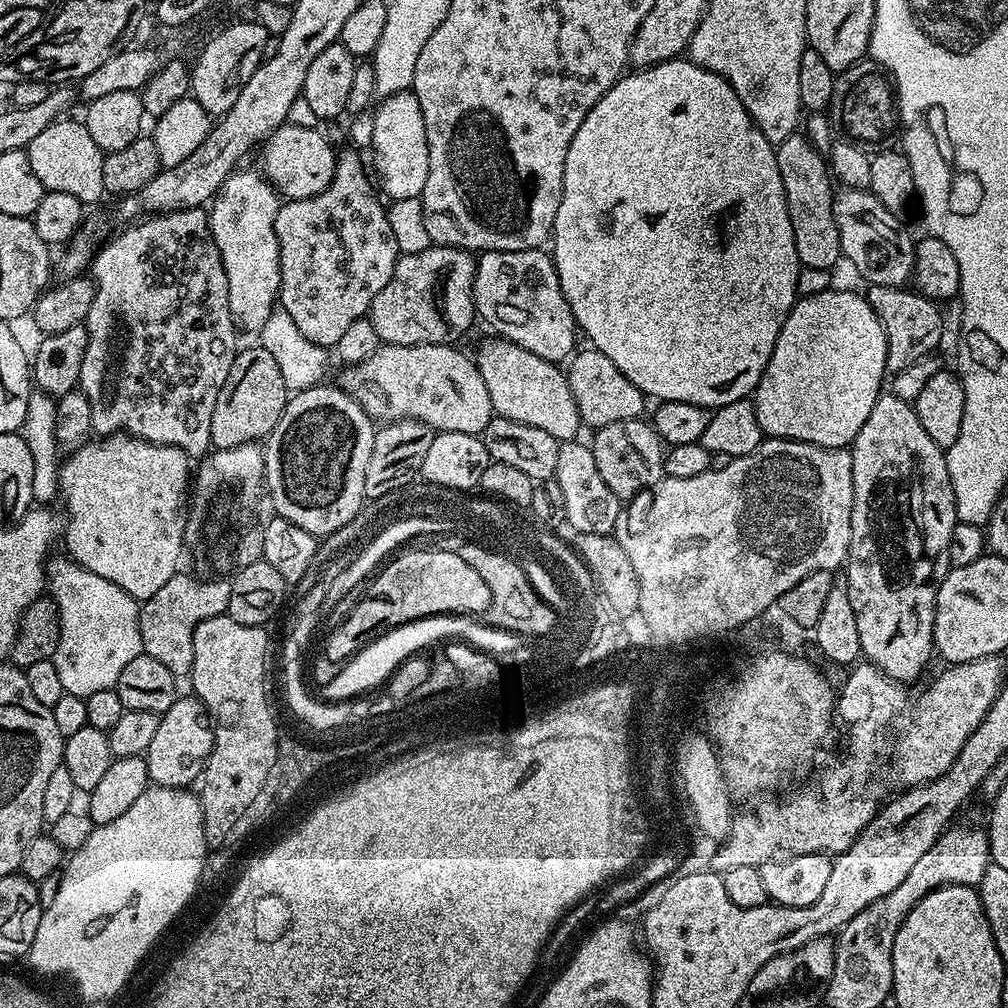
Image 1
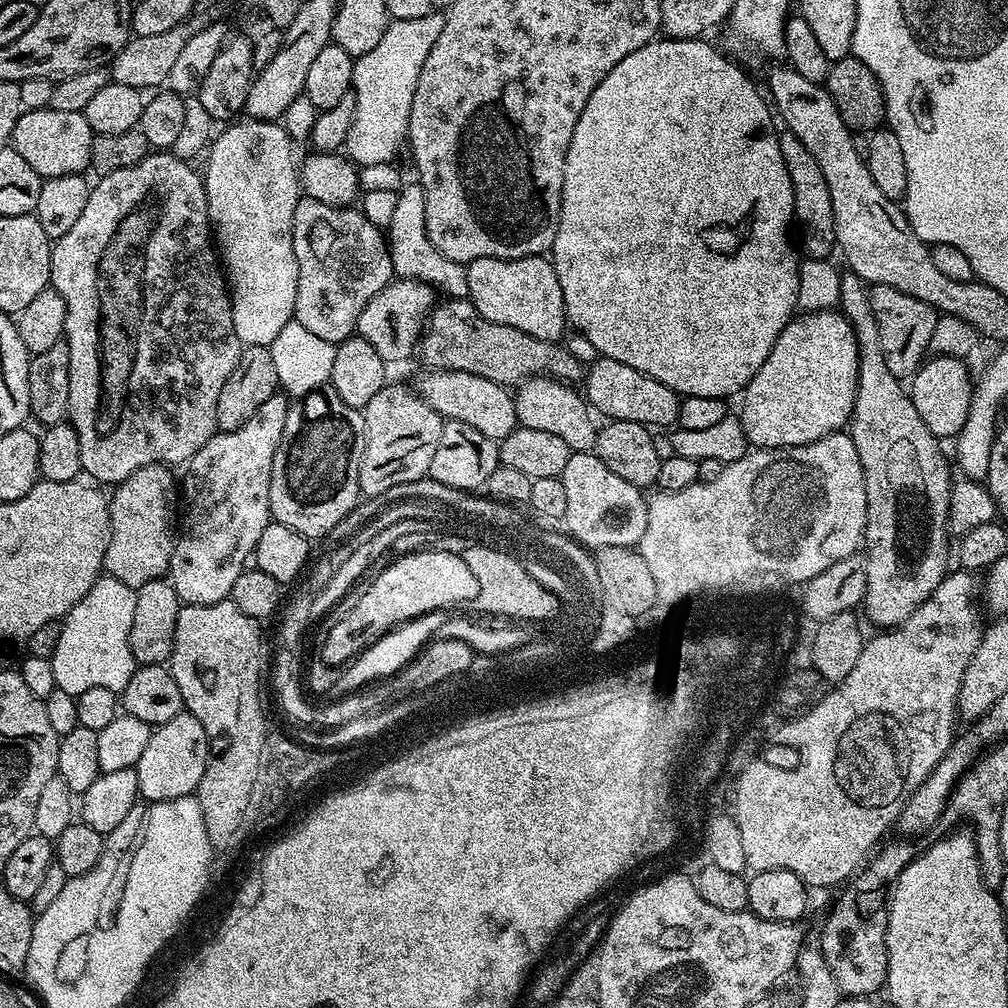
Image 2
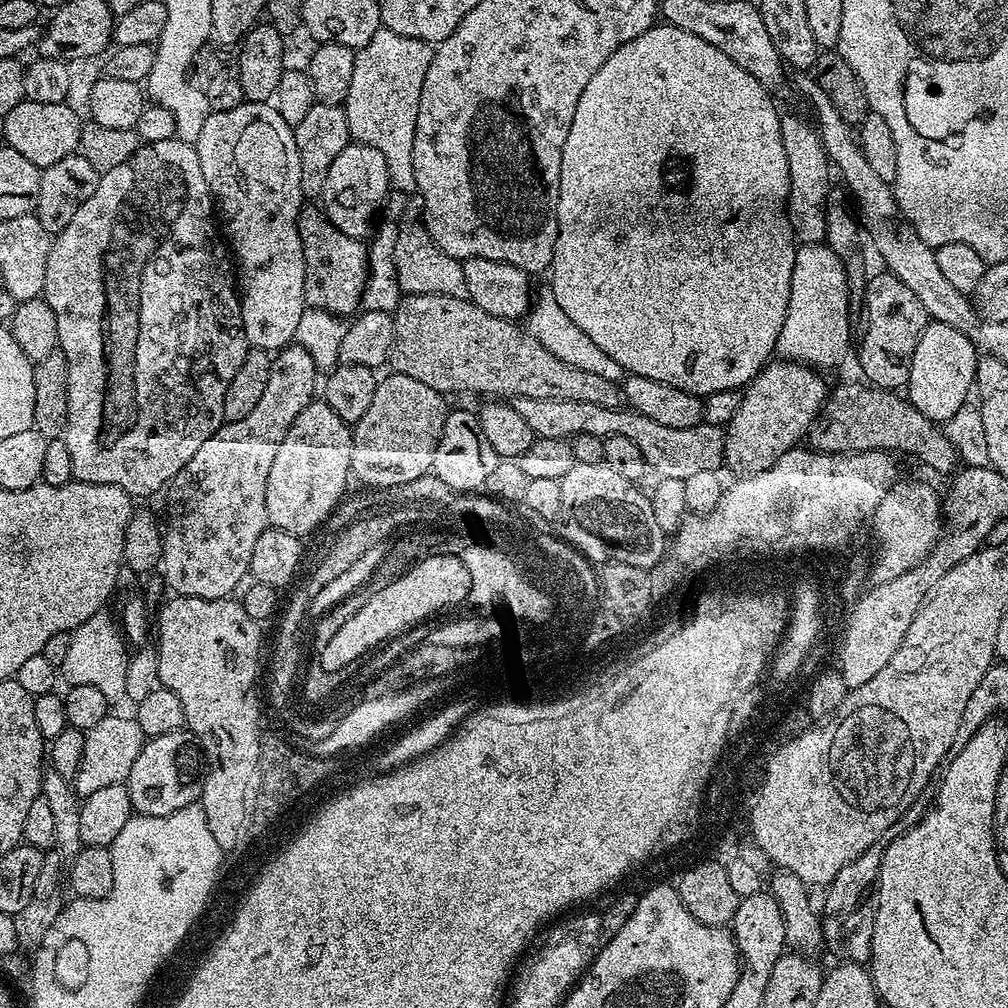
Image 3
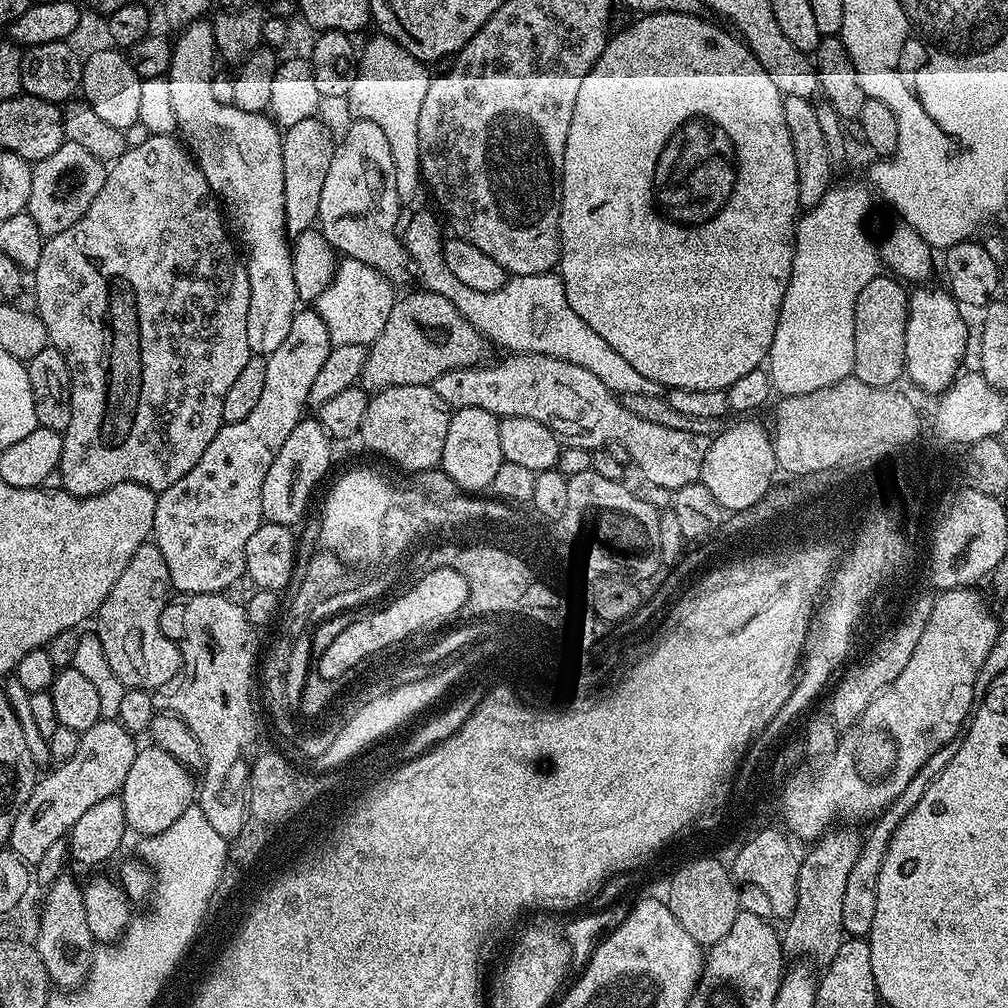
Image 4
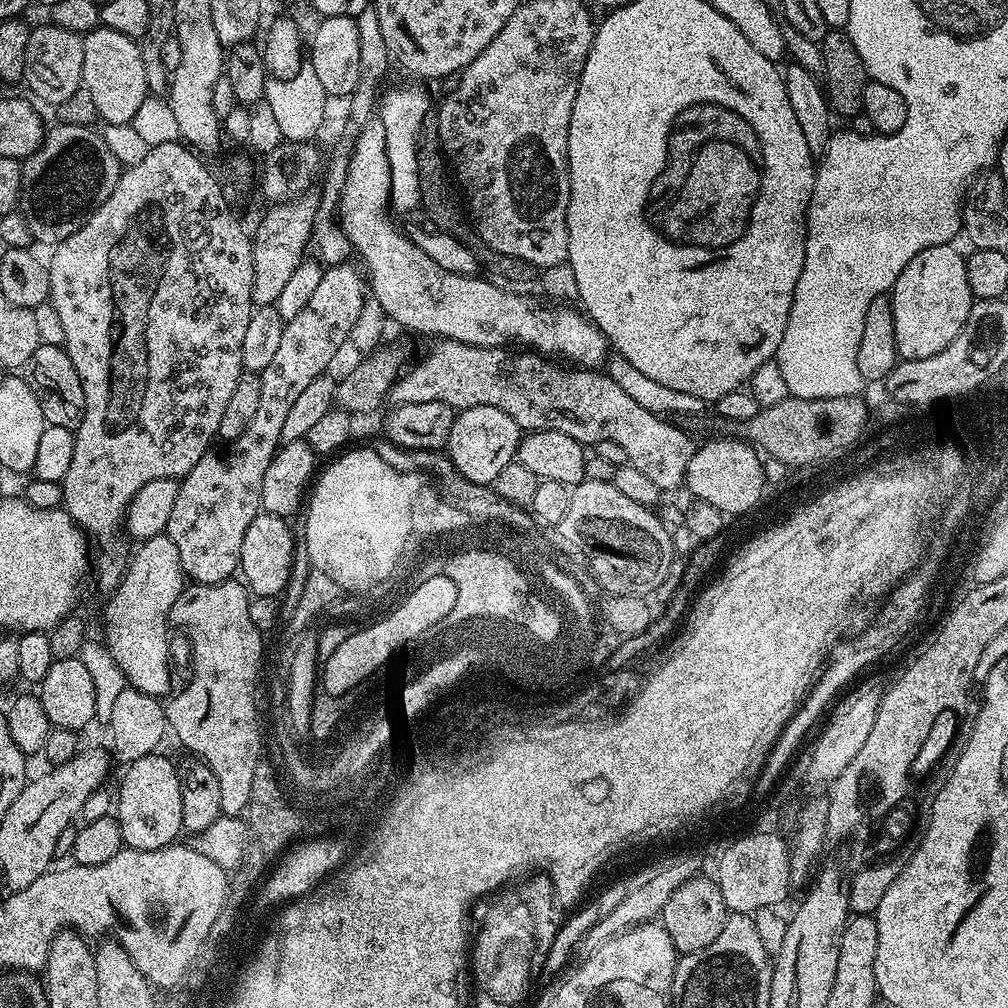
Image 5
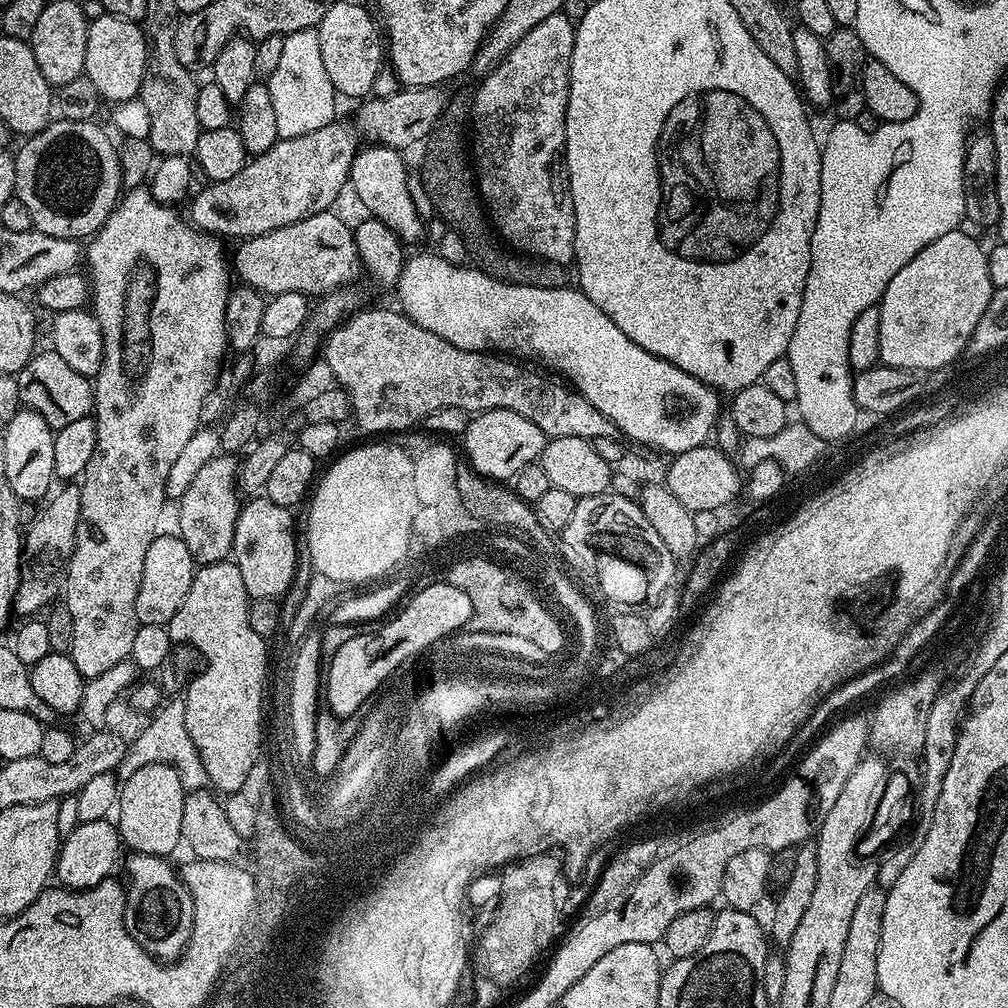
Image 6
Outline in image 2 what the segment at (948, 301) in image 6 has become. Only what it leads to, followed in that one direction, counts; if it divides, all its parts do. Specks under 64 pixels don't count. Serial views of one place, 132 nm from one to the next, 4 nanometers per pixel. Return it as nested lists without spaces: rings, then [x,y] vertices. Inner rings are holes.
[[[932,356],[925,359],[910,378],[910,395],[918,418],[926,422],[926,430],[938,438],[955,438],[966,426],[966,414],[970,414],[974,376],[968,373],[967,363],[953,356]]]

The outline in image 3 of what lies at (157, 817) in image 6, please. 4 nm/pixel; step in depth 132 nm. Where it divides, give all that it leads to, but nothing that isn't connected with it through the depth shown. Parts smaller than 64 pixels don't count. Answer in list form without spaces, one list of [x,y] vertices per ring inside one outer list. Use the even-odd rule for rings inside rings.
[[[188,730],[151,737],[145,743],[142,754],[138,754],[126,783],[132,811],[142,816],[174,814],[174,810],[182,810],[182,806],[197,803],[200,791],[204,788],[204,781],[202,749],[196,737]]]

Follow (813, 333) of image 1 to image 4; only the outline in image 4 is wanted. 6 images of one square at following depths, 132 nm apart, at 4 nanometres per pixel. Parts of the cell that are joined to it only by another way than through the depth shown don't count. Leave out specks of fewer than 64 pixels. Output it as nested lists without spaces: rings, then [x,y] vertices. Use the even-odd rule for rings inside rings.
[[[740,418],[737,424],[725,427],[723,430],[711,437],[706,450],[706,458],[702,460],[702,470],[699,481],[704,483],[707,489],[714,494],[714,498],[721,503],[723,509],[729,513],[736,513],[754,506],[759,499],[766,494],[769,487],[774,483],[777,475],[776,450],[772,447],[772,433],[767,427],[764,428],[756,421],[756,418]]]

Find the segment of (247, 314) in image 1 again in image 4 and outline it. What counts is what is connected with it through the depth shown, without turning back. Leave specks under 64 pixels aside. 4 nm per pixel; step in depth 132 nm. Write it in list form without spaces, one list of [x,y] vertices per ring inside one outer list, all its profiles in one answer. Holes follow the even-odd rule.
[[[208,18],[194,20],[190,24],[183,25],[181,32],[184,33],[178,38],[175,37],[172,45],[172,61],[166,77],[170,82],[170,99],[174,105],[176,127],[183,143],[196,157],[196,165],[200,167],[206,182],[216,193],[230,221],[231,231],[246,253],[250,278],[250,314],[246,318],[246,338],[253,354],[267,358],[274,350],[278,350],[278,346],[282,346],[286,334],[290,334],[290,322],[294,322],[298,311],[292,244],[284,217],[286,210],[286,178],[282,172],[284,138],[281,129],[265,113],[247,113],[233,104],[223,104],[213,98],[212,67],[218,64],[218,56],[212,20]]]

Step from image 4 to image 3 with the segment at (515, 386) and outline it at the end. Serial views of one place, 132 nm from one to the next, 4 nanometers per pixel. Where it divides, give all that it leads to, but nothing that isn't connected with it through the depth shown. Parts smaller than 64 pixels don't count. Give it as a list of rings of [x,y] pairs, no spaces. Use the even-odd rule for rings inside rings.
[[[518,397],[511,401],[512,408],[522,414],[524,421],[530,426],[533,437],[558,438],[568,440],[578,436],[621,436],[630,438],[638,450],[642,450],[642,458],[646,458],[649,469],[657,477],[678,478],[684,481],[693,473],[701,470],[720,470],[725,467],[724,433],[719,424],[702,423],[689,426],[686,430],[674,430],[671,426],[658,426],[641,412],[624,408],[603,408],[590,406],[590,402],[554,401],[546,398]]]

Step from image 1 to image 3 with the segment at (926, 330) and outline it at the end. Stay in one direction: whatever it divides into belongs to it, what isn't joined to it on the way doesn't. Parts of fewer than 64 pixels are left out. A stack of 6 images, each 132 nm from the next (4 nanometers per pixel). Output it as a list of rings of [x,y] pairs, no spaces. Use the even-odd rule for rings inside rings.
[[[880,270],[877,276],[869,275],[864,285],[864,333],[860,336],[860,372],[871,387],[885,390],[900,390],[910,378],[910,362],[914,362],[914,350],[918,350],[918,338],[929,326],[926,306],[918,302],[918,297],[907,288],[894,273]]]

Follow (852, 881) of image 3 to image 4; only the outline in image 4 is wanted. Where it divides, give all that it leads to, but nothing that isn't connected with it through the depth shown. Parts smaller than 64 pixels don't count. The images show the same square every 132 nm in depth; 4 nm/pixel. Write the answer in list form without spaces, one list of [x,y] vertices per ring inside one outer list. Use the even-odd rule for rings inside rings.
[[[955,743],[941,744],[940,749],[921,766],[918,774],[914,774],[914,778],[910,778],[910,784],[906,786],[906,790],[902,790],[902,794],[898,794],[898,798],[893,804],[875,817],[874,823],[871,825],[873,828],[869,830],[868,836],[866,832],[863,837],[858,858],[846,878],[846,891],[842,893],[842,926],[849,937],[864,938],[871,932],[874,926],[874,910],[878,910],[878,874],[882,870],[882,862],[886,858],[886,850],[890,846],[892,833],[898,830],[902,818],[906,818],[906,814],[910,814],[910,810],[914,810],[914,806],[918,806],[918,798],[922,798],[922,794],[926,794],[930,782],[934,778],[938,778],[938,774],[942,770],[946,770],[950,758],[954,758],[955,753]]]

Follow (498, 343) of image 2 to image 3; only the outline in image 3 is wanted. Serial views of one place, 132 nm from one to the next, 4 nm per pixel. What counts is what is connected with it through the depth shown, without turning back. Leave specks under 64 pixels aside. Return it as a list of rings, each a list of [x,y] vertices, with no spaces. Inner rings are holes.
[[[426,294],[403,295],[393,314],[394,342],[389,363],[395,372],[406,374],[423,382],[431,389],[450,396],[452,392],[474,394],[498,394],[501,399],[513,400],[518,397],[546,398],[554,401],[590,402],[590,406],[603,408],[624,408],[623,387],[610,378],[585,371],[562,362],[538,342],[528,330],[515,321],[487,314],[469,299],[452,298],[450,295]]]

